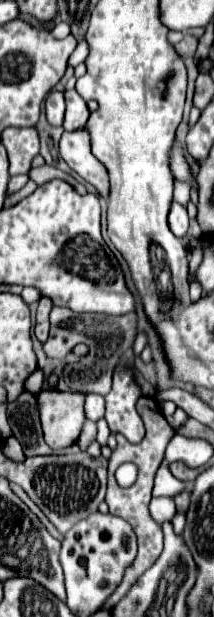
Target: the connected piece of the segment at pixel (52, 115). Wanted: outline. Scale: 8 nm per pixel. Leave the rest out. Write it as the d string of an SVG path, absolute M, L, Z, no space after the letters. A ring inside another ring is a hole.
M50 92L46 98L46 120L50 126L62 126L64 122L64 94L62 92Z

